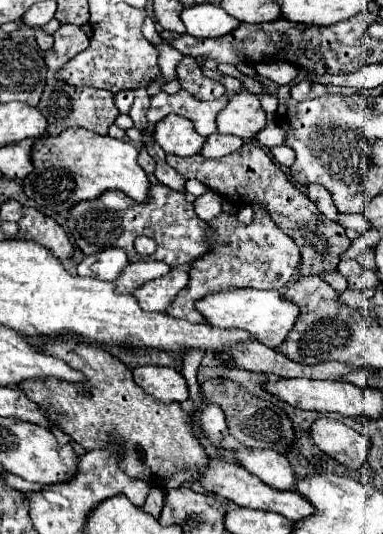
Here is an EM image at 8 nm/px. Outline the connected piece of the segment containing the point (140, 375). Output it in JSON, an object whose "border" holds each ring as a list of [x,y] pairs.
{"border":[[[138,366],[134,368],[134,382],[160,402],[184,402],[188,400],[186,380],[174,368],[164,366]]]}

